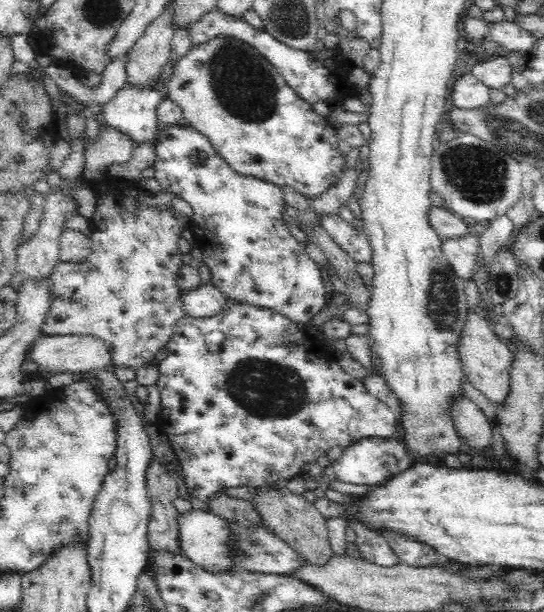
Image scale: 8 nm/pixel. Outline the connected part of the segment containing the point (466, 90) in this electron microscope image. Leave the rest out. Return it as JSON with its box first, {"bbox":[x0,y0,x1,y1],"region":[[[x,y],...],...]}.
{"bbox":[451,75,490,110],"region":[[[474,75],[458,77],[451,93],[453,105],[460,110],[480,110],[490,105],[490,89]]]}

